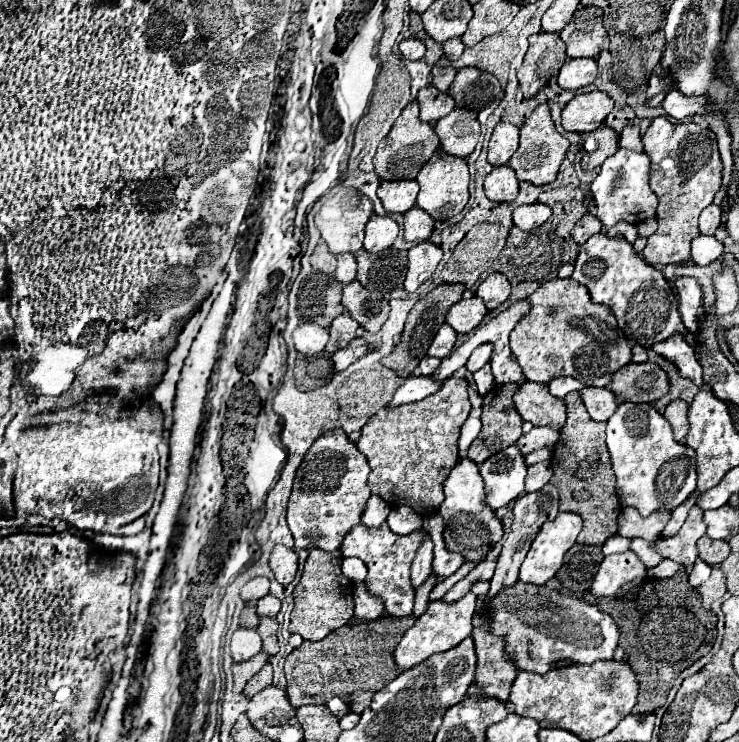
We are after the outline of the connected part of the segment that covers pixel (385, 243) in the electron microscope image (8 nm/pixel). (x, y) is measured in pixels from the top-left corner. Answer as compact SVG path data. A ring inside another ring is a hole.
M376 216L366 224L366 238L364 238L364 250L366 252L384 252L388 250L398 236L398 224L388 216Z

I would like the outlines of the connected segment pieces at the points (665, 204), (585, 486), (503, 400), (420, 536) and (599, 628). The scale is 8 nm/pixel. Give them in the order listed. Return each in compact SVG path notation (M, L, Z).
M666 116L652 120L642 136L644 152L650 156L650 188L658 196L658 230L648 238L642 252L648 264L680 264L690 256L690 240L700 234L698 216L712 202L722 182L722 160L716 134L694 122L674 124Z
M572 392L566 394L566 424L560 430L560 440L554 446L550 466L554 470L552 484L558 488L560 494L560 510L562 512L576 512L584 520L584 528L578 536L580 544L598 544L602 546L610 536L618 532L618 516L620 516L620 502L614 490L614 474L610 464L610 454L604 440L606 424L594 422L584 404L580 402L580 394Z
M518 384L494 386L482 402L482 430L468 448L468 458L482 464L492 454L516 444L522 436L522 418L514 408L512 394Z
M358 524L346 534L340 550L342 550L342 556L358 556L368 566L368 576L364 584L372 596L384 600L384 608L390 616L410 616L414 606L410 566L412 566L412 558L416 556L416 550L422 546L424 540L428 540L428 532L424 530L400 536L400 534L394 534L388 528L388 524L382 524L378 528L368 528L364 524Z
M516 582L512 588L502 590L486 612L492 618L494 634L506 638L506 652L511 660L518 668L536 674L548 672L552 662L564 658L578 664L612 660L620 642L620 630L608 614L600 612L594 604L558 594L546 586Z

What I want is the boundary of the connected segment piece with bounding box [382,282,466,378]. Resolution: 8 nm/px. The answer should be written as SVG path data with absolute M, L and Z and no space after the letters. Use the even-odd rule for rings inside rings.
M442 282L438 284L430 294L426 294L424 298L420 298L416 302L416 306L410 310L408 314L408 320L406 320L406 326L404 326L404 332L402 332L402 340L400 344L394 348L394 352L386 358L382 358L382 364L386 368L392 368L396 374L400 374L402 378L408 378L412 374L412 370L418 366L418 362L426 356L426 350L432 342L432 338L436 336L436 330L444 324L444 318L446 318L446 312L450 310L452 304L456 304L458 300L462 300L462 294L464 294L464 286L456 284L456 286L448 286L448 282Z

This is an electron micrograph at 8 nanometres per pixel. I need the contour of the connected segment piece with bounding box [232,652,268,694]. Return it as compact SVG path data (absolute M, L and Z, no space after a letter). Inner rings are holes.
M258 652L254 658L234 664L232 666L232 674L234 674L234 694L240 694L246 686L246 682L268 662L268 654L266 652Z

